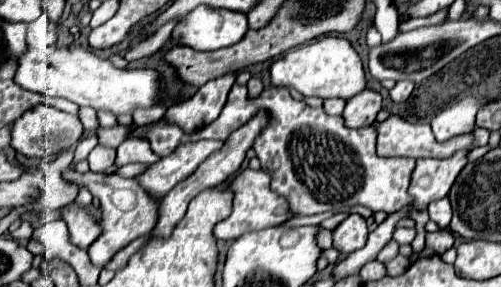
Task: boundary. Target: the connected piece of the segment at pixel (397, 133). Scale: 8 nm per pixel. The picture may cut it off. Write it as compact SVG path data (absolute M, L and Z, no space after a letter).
M388 116L384 122L374 122L374 128L378 132L380 156L448 158L474 144L474 132L446 142L436 142L428 124L412 124L402 116Z

